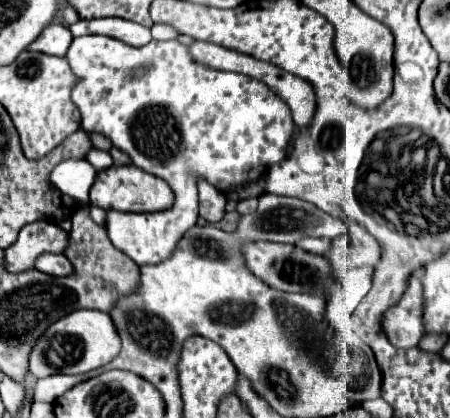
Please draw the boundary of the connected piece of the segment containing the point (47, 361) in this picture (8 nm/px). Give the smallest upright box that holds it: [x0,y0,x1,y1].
[28,309,120,379]

